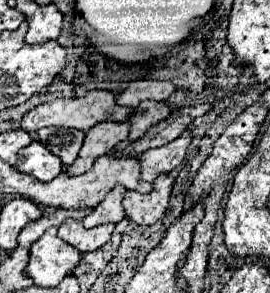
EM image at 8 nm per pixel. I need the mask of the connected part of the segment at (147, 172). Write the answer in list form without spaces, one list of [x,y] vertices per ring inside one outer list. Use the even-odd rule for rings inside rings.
[[[187,130],[173,144],[165,144],[161,148],[155,148],[155,150],[151,148],[149,152],[143,152],[139,158],[143,180],[153,182],[159,174],[169,174],[171,170],[175,170],[183,162],[191,140],[193,140],[193,134],[191,130]]]

